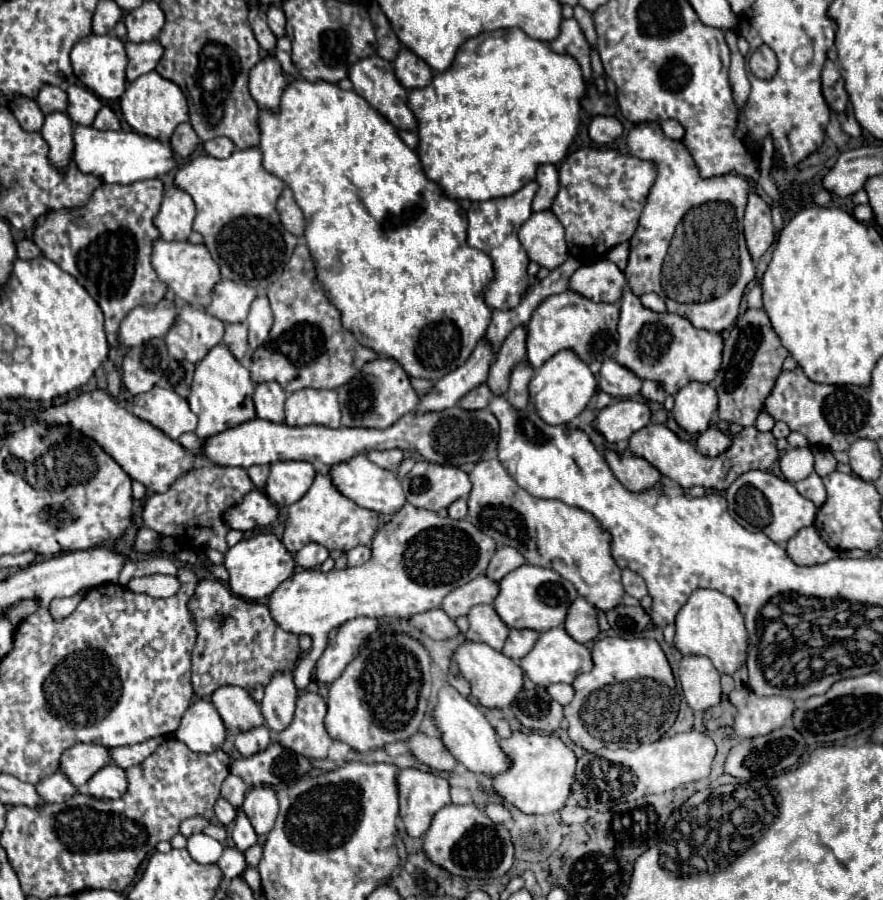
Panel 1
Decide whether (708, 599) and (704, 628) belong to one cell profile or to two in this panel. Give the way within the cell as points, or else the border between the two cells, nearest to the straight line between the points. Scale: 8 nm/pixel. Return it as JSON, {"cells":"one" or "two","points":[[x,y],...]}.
{"cells":"one","points":[[705,614]]}

